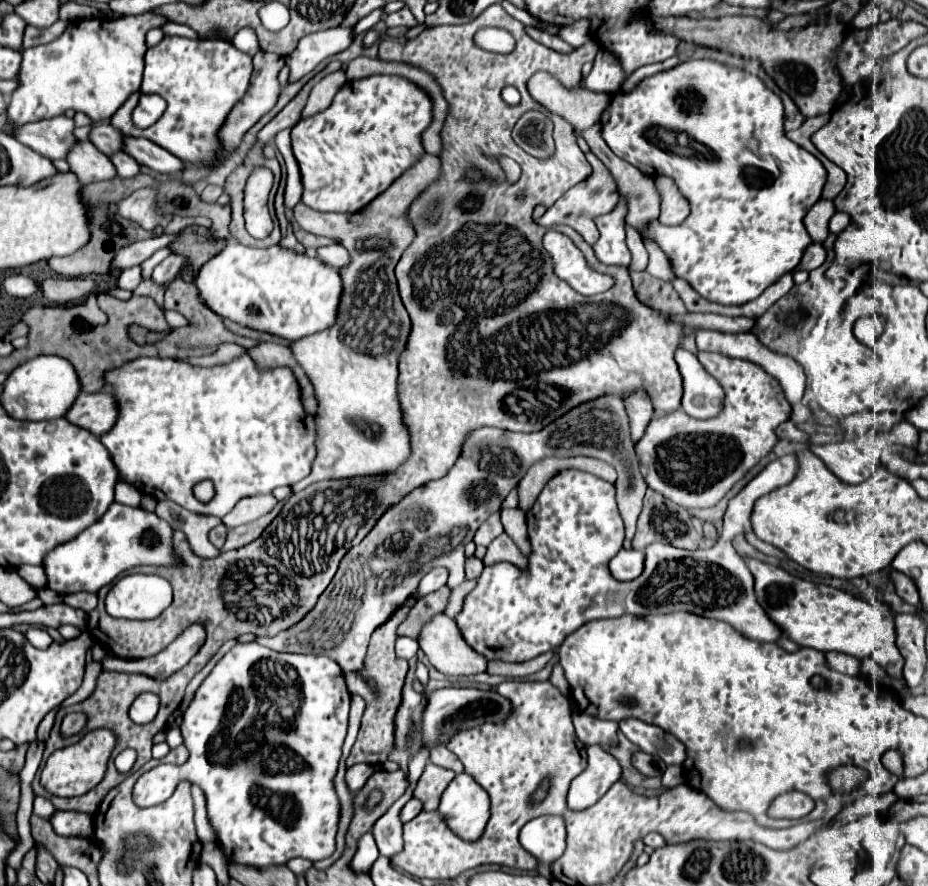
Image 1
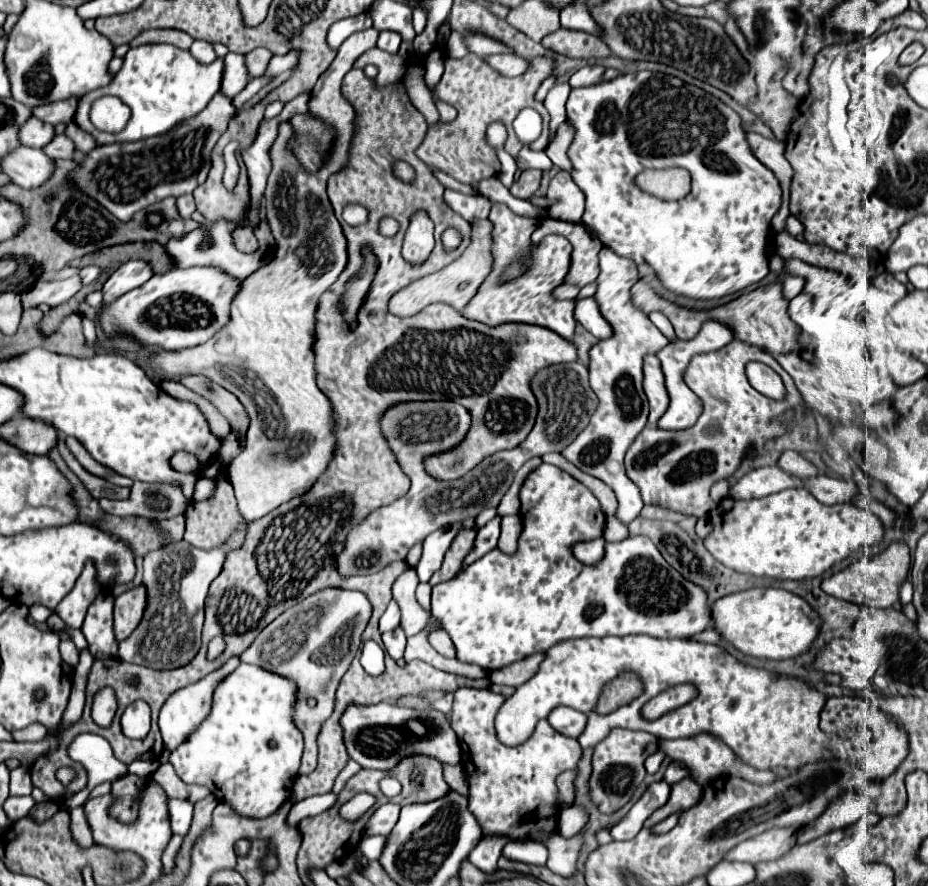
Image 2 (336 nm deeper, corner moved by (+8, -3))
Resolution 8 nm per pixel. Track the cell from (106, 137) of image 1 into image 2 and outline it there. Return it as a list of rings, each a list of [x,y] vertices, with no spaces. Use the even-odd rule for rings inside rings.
[[[30,117],[24,125],[22,131],[18,131],[18,139],[22,145],[26,147],[44,147],[50,143],[50,139],[54,137],[54,129],[50,123],[42,123],[40,119]]]

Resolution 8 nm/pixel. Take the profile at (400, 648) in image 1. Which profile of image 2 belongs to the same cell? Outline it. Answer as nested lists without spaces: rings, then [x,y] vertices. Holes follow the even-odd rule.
[[[394,599],[390,601],[388,609],[384,611],[382,619],[380,619],[380,631],[392,631],[396,625],[400,625],[400,607],[398,603],[394,603]]]

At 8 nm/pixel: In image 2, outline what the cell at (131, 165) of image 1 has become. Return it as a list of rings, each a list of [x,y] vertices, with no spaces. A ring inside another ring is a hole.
[[[56,131],[54,139],[50,141],[50,145],[42,147],[42,151],[46,155],[50,155],[52,159],[72,159],[72,153],[74,153],[74,143],[60,131]]]

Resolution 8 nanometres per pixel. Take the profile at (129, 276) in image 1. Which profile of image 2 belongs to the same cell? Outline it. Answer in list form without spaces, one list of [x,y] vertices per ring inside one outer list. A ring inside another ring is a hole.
[[[78,275],[64,281],[54,281],[54,283],[36,283],[32,289],[22,293],[22,303],[24,303],[24,309],[36,307],[40,303],[58,305],[68,301],[76,291],[80,291],[80,287],[82,283]]]

